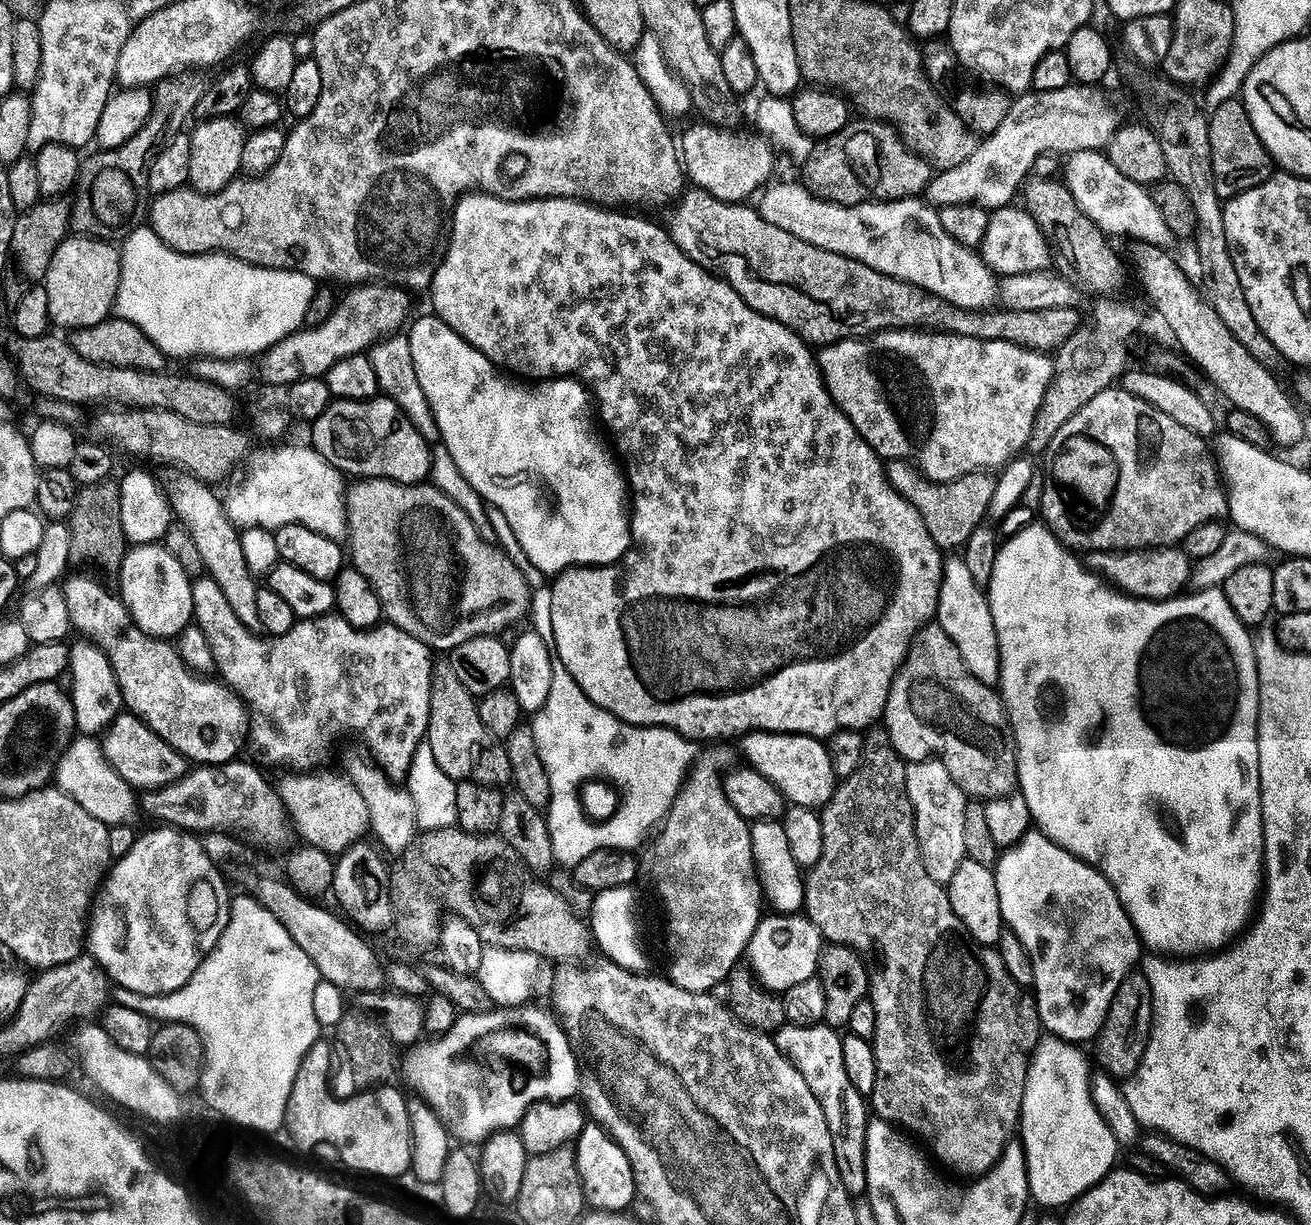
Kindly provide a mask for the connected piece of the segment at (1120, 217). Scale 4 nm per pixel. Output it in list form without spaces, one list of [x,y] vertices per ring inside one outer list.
[[[1103,151],[1074,152],[1067,157],[1068,169],[1062,175],[1074,202],[1086,214],[1094,225],[1101,229],[1108,238],[1114,236],[1133,236],[1136,242],[1153,244],[1154,247],[1171,249],[1178,237],[1170,230],[1166,218],[1162,218],[1153,193],[1145,185],[1130,182],[1126,174],[1121,174]]]

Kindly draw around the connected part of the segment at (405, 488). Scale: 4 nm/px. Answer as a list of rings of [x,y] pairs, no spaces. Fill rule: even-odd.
[[[361,479],[359,482],[347,489],[346,492],[346,507],[348,510],[348,527],[350,529],[350,536],[352,540],[352,552],[350,548],[350,556],[354,559],[354,566],[365,576],[368,581],[371,582],[374,590],[378,594],[380,599],[380,605],[384,607],[384,614],[387,623],[392,624],[396,621],[396,614],[390,614],[392,606],[398,608],[398,592],[402,592],[402,578],[400,576],[392,576],[394,572],[400,572],[400,566],[398,566],[398,546],[394,544],[396,540],[396,522],[412,508],[412,512],[416,510],[418,506],[418,512],[424,510],[424,514],[428,512],[428,492],[433,487],[431,483],[425,482],[422,484],[396,484],[392,480],[366,480]]]

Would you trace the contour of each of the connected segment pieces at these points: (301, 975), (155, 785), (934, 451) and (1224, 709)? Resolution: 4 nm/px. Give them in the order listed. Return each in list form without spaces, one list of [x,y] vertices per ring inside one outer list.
[[[237,895],[232,902],[232,917],[218,942],[218,946],[209,954],[200,964],[200,969],[190,978],[190,982],[182,990],[170,993],[172,1000],[166,1000],[163,996],[151,996],[149,1000],[136,1000],[136,992],[117,991],[114,996],[115,1003],[122,1007],[128,1007],[130,1010],[140,1011],[146,1016],[152,1017],[156,1022],[167,1022],[169,1024],[188,1024],[196,1028],[201,1036],[206,1038],[206,1059],[203,1061],[203,1072],[199,1078],[199,1087],[204,1088],[204,1100],[220,1116],[225,1116],[228,1120],[233,1120],[236,1124],[241,1124],[244,1128],[253,1128],[256,1134],[272,1134],[277,1129],[277,1125],[282,1119],[288,1118],[288,1107],[291,1102],[291,1094],[294,1090],[295,1079],[298,1078],[299,1068],[304,1065],[307,1056],[312,1053],[312,1048],[321,1039],[322,1026],[316,1017],[314,1010],[314,998],[318,995],[318,989],[322,983],[320,969],[309,956],[290,938],[286,926],[270,914],[256,901],[255,895],[248,896]]]
[[[121,714],[112,721],[103,737],[102,747],[110,766],[134,790],[155,790],[179,785],[190,769],[189,761],[184,759],[174,746],[170,746],[153,728],[138,716]]]
[[[947,330],[882,331],[867,338],[843,339],[835,344],[828,345],[828,347],[821,347],[818,352],[818,363],[820,373],[824,375],[824,385],[828,387],[833,404],[837,404],[841,408],[846,414],[846,418],[858,430],[860,437],[876,451],[881,460],[885,462],[901,460],[904,464],[913,464],[916,467],[913,469],[919,470],[925,480],[933,480],[936,484],[949,484],[955,480],[967,480],[977,474],[991,473],[993,471],[991,468],[1003,469],[1021,455],[1018,446],[1022,446],[1020,445],[1022,426],[1012,426],[1010,416],[1006,416],[1006,412],[1004,412],[1004,406],[998,404],[998,402],[1004,402],[1004,404],[1010,402],[1012,404],[1012,400],[1000,398],[996,402],[980,402],[980,400],[986,400],[986,398],[982,398],[982,394],[978,394],[982,390],[976,390],[976,378],[966,376],[966,374],[970,374],[972,368],[976,368],[976,356],[978,356],[980,347],[982,346],[978,346],[978,338],[975,342],[970,342],[970,334],[957,334]]]
[[[1047,526],[1028,528],[1020,532],[1008,545],[1001,547],[996,554],[996,565],[986,584],[988,605],[994,618],[994,626],[998,630],[998,644],[1000,646],[1000,683],[999,695],[1002,697],[1008,713],[1011,731],[1014,733],[1014,751],[1016,753],[1016,778],[1018,792],[1026,798],[1026,806],[1030,806],[1035,827],[1043,832],[1048,839],[1053,840],[1060,847],[1066,849],[1071,856],[1077,856],[1085,864],[1098,866],[1100,871],[1108,877],[1115,886],[1120,901],[1136,927],[1141,941],[1148,944],[1156,954],[1163,954],[1169,958],[1196,958],[1201,954],[1212,954],[1217,950],[1229,947],[1249,927],[1254,913],[1258,908],[1258,901],[1262,896],[1264,883],[1264,811],[1262,810],[1262,794],[1260,793],[1260,671],[1256,665],[1256,650],[1253,647],[1254,636],[1248,625],[1244,624],[1238,614],[1230,606],[1228,596],[1219,587],[1197,591],[1197,596],[1181,595],[1175,600],[1137,600],[1120,590],[1113,590],[1095,571],[1090,570],[1079,560],[1079,555],[1073,554],[1058,539],[1055,532]]]

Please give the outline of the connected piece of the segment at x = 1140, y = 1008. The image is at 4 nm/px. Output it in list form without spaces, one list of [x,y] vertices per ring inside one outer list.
[[[1142,974],[1126,977],[1112,1003],[1104,1028],[1094,1041],[1096,1056],[1107,1075],[1120,1082],[1135,1077],[1148,1049],[1150,1029],[1154,1023],[1154,997],[1150,982]]]

